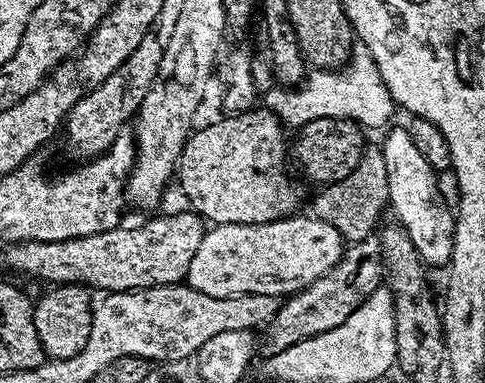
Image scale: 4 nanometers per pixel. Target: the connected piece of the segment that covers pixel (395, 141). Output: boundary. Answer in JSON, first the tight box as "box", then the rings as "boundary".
{"box":[380,129,454,267],"boundary":[[[390,129],[385,142],[380,143],[383,152],[383,164],[387,166],[387,188],[389,189],[389,206],[394,210],[396,221],[411,236],[411,244],[419,252],[422,262],[426,267],[444,267],[448,263],[453,251],[453,224],[454,211],[445,203],[441,190],[437,187],[438,171],[423,160],[423,155],[415,149],[408,129]]]}

